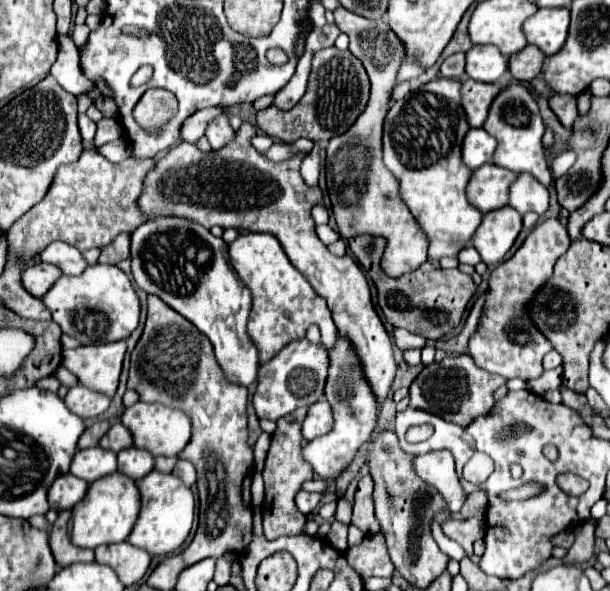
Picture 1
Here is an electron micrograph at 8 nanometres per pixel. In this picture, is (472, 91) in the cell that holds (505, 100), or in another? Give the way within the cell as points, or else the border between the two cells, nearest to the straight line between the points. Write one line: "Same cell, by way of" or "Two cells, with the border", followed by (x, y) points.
Two cells, with the border (483, 127), (483, 124), (485, 123), (485, 120), (488, 116), (489, 108), (491, 107), (492, 99), (495, 98), (495, 96), (502, 90), (502, 86)

